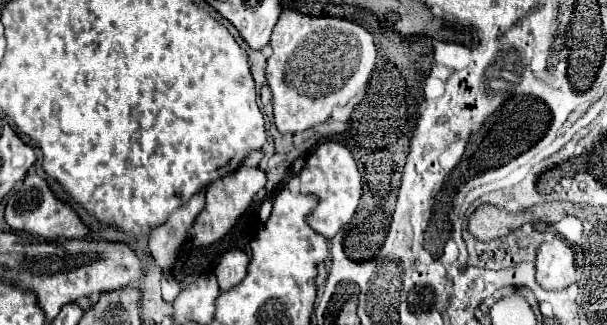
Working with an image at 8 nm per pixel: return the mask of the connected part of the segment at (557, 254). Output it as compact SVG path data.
M554 238L552 242L544 242L538 246L536 250L536 282L546 288L546 290L562 290L566 286L570 286L576 278L574 278L574 264L568 264L570 256L574 256L572 248L566 244L564 238Z

